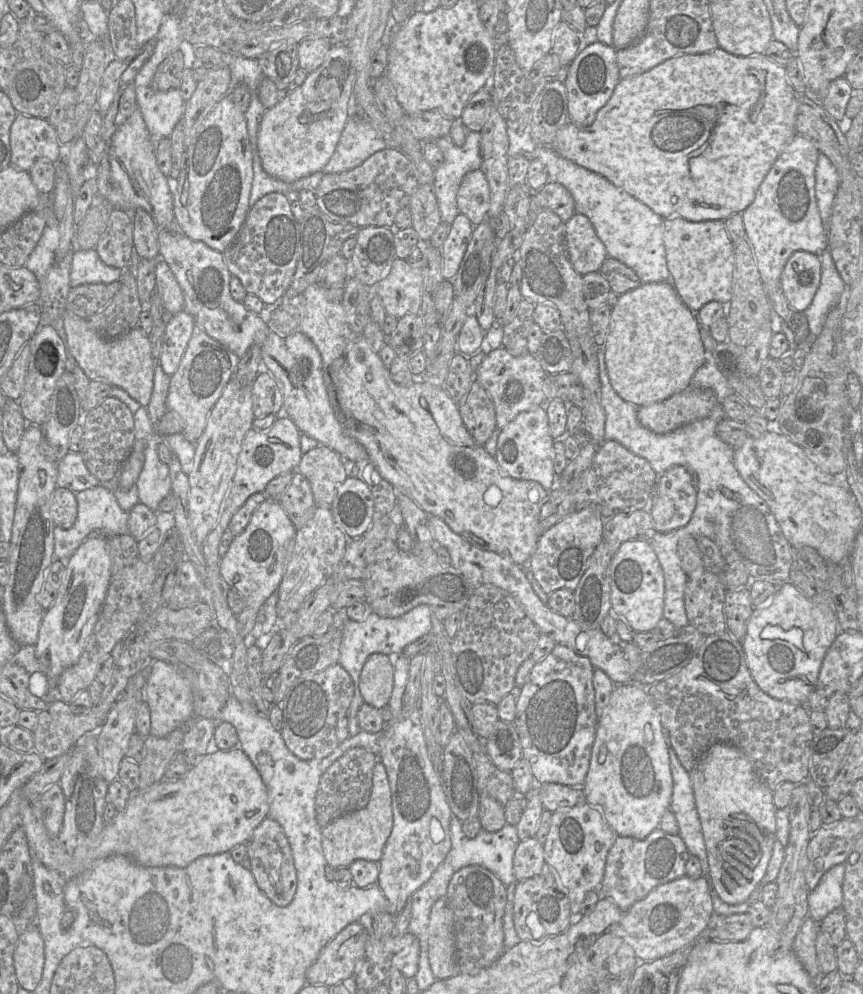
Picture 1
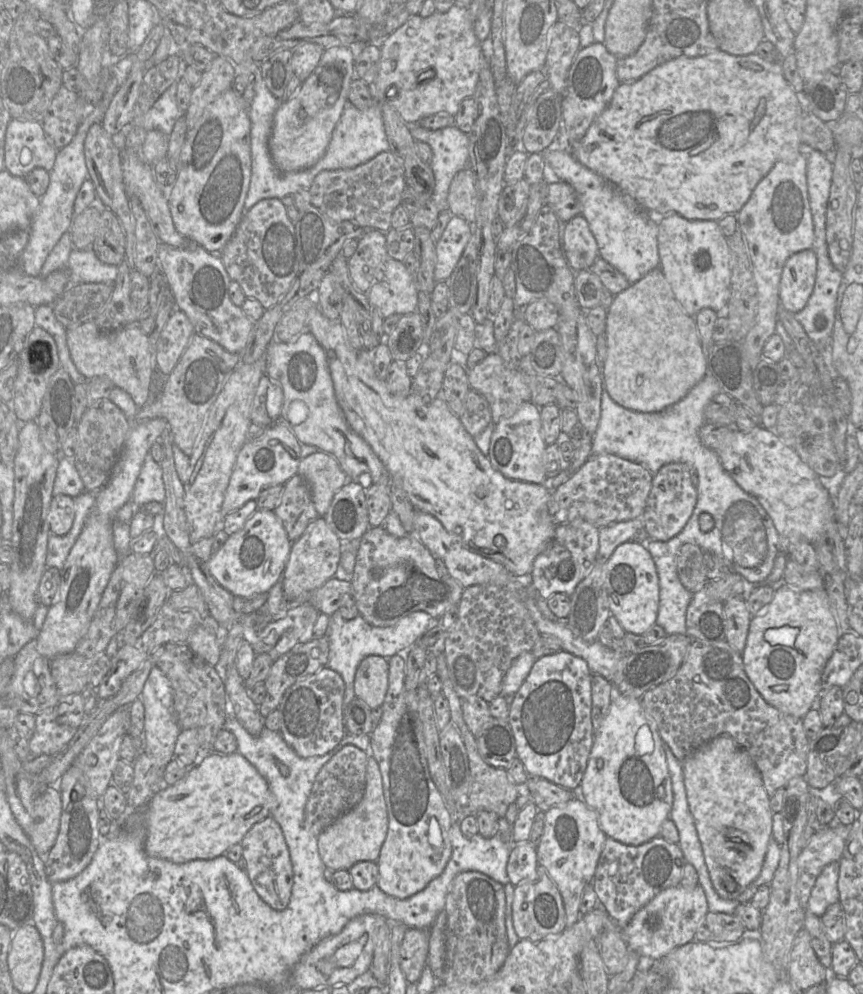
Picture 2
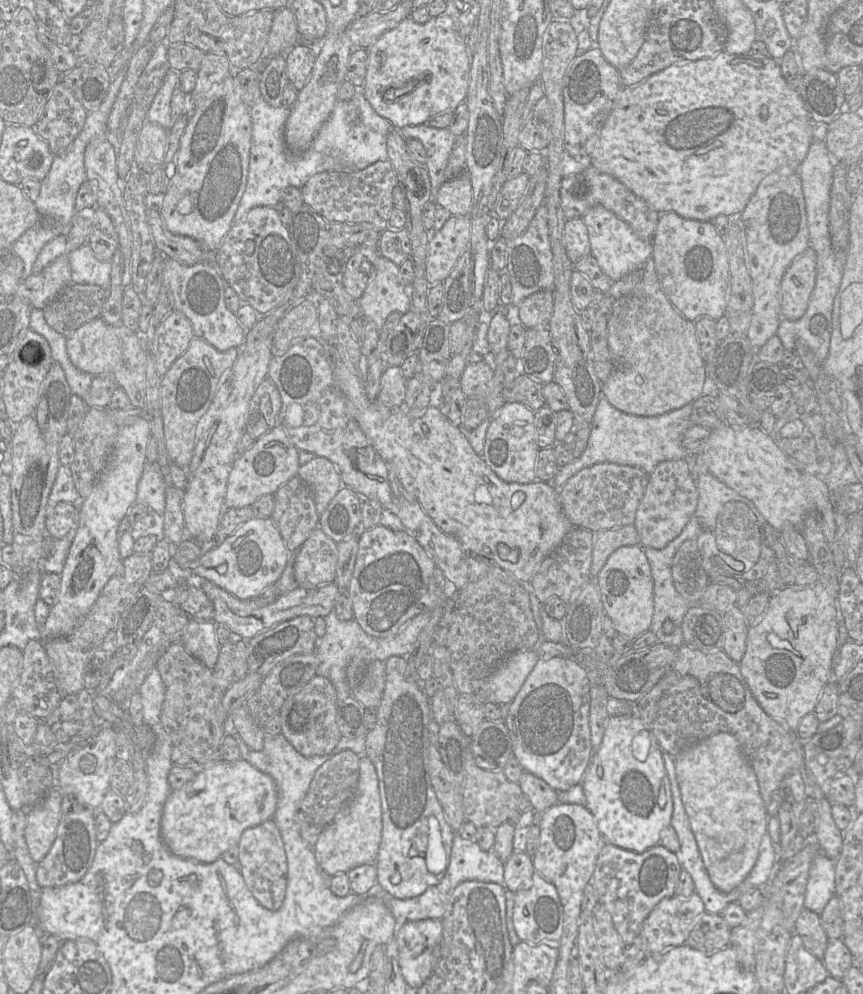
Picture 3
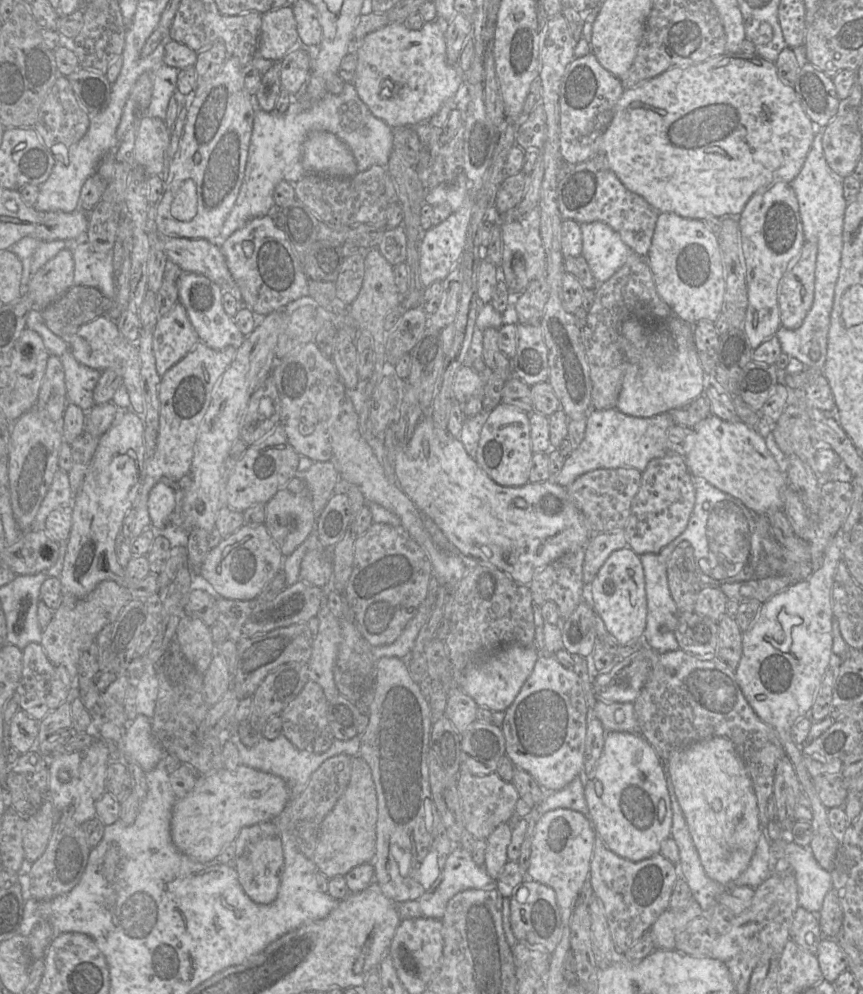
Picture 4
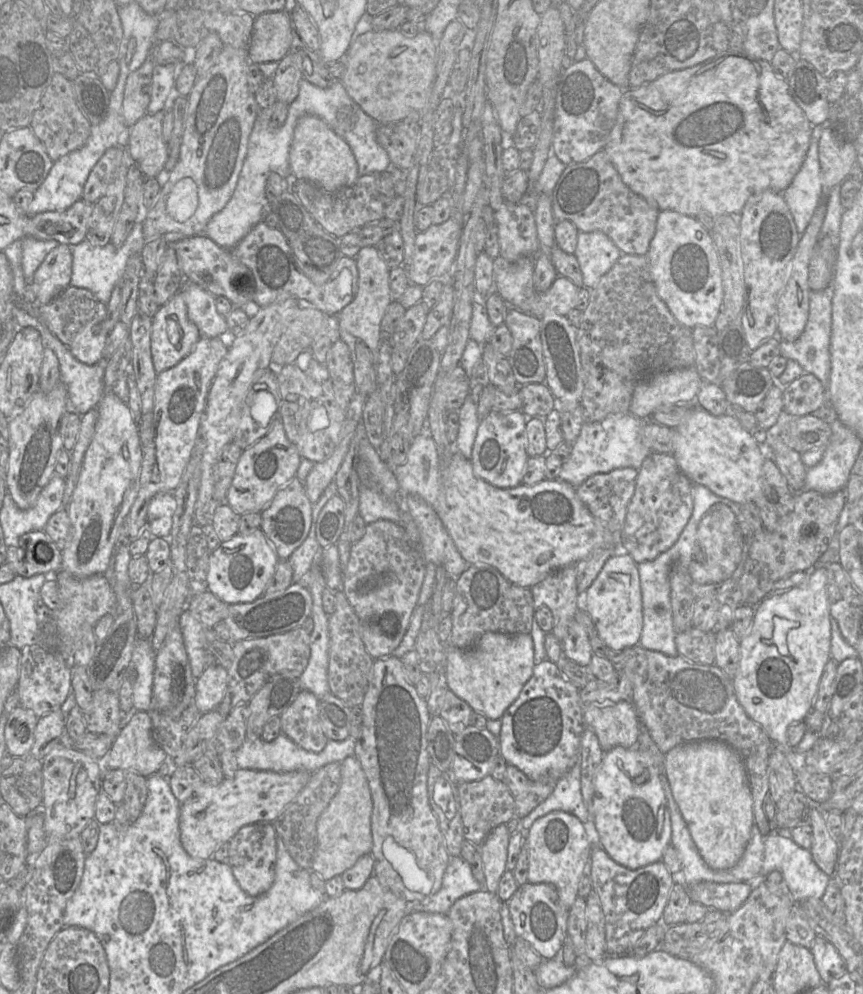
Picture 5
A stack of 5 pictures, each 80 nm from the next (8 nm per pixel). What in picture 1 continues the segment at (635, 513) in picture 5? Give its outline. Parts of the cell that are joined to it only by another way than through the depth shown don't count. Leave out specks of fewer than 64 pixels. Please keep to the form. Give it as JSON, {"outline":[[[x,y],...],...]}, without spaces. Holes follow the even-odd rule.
{"outline":[[[673,466],[659,474],[648,508],[656,532],[666,533],[687,525],[697,504],[691,472]]]}

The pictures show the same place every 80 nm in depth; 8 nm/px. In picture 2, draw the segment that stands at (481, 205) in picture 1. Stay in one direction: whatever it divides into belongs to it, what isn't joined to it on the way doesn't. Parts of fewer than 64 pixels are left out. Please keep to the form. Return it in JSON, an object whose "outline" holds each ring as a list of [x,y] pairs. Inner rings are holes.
{"outline":[[[470,167],[458,172],[453,178],[448,193],[450,212],[466,220],[472,226],[476,221],[478,192],[477,176]]]}

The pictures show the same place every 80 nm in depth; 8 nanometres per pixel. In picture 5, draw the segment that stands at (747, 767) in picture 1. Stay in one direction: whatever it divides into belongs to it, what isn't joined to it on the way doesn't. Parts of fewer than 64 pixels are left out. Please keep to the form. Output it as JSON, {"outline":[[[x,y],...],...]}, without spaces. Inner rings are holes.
{"outline":[[[719,740],[681,743],[664,754],[663,774],[705,863],[714,870],[734,867],[744,854],[754,825],[753,799],[740,754]]]}

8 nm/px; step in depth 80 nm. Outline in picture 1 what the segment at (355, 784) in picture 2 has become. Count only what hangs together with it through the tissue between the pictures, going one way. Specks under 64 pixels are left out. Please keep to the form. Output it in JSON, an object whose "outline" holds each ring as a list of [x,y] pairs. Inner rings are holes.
{"outline":[[[362,747],[348,749],[320,777],[315,797],[316,820],[321,828],[334,819],[367,805],[372,790],[373,769],[378,756]]]}

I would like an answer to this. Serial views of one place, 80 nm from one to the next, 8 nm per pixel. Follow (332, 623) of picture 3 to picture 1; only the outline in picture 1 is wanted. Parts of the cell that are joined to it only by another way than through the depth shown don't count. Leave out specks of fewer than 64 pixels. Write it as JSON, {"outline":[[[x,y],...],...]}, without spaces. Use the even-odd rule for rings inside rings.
{"outline":[[[419,605],[400,617],[383,618],[372,612],[365,620],[344,622],[342,642],[340,646],[340,664],[350,675],[354,684],[354,696],[347,710],[349,736],[355,736],[362,731],[358,725],[357,713],[364,703],[359,689],[359,677],[367,658],[374,653],[389,655],[400,653],[404,647],[431,631],[431,612],[427,605]]]}

